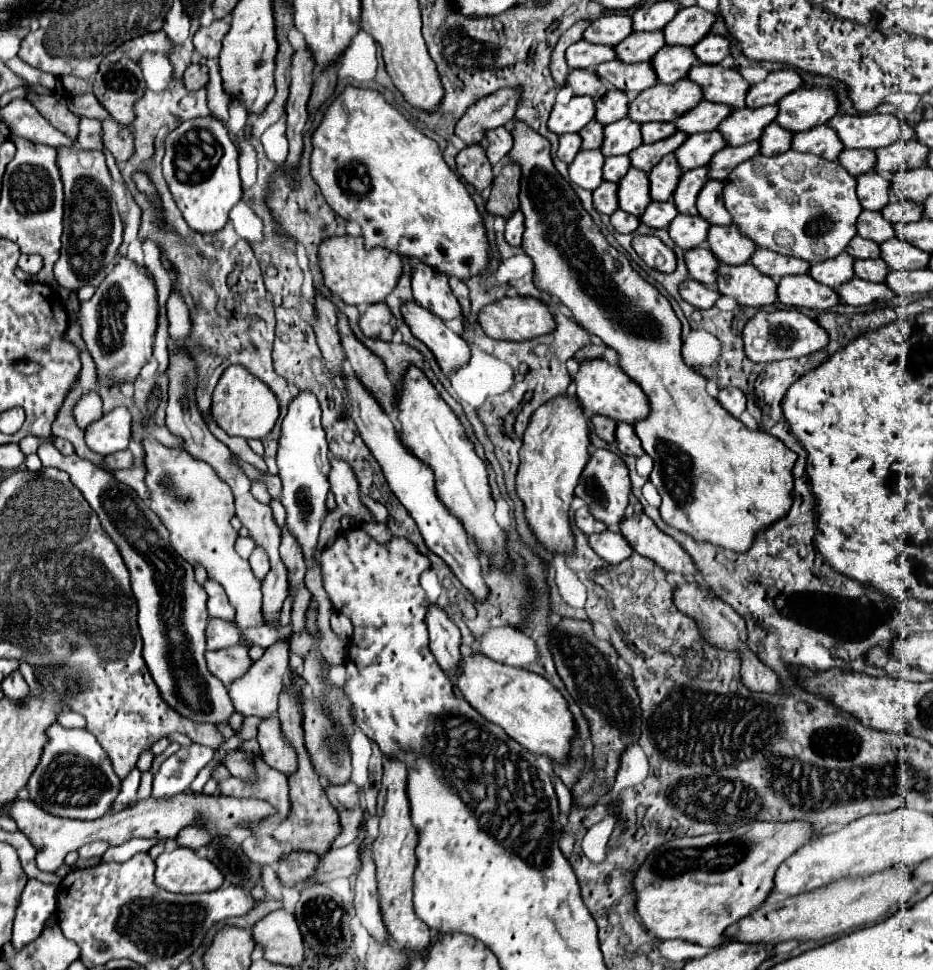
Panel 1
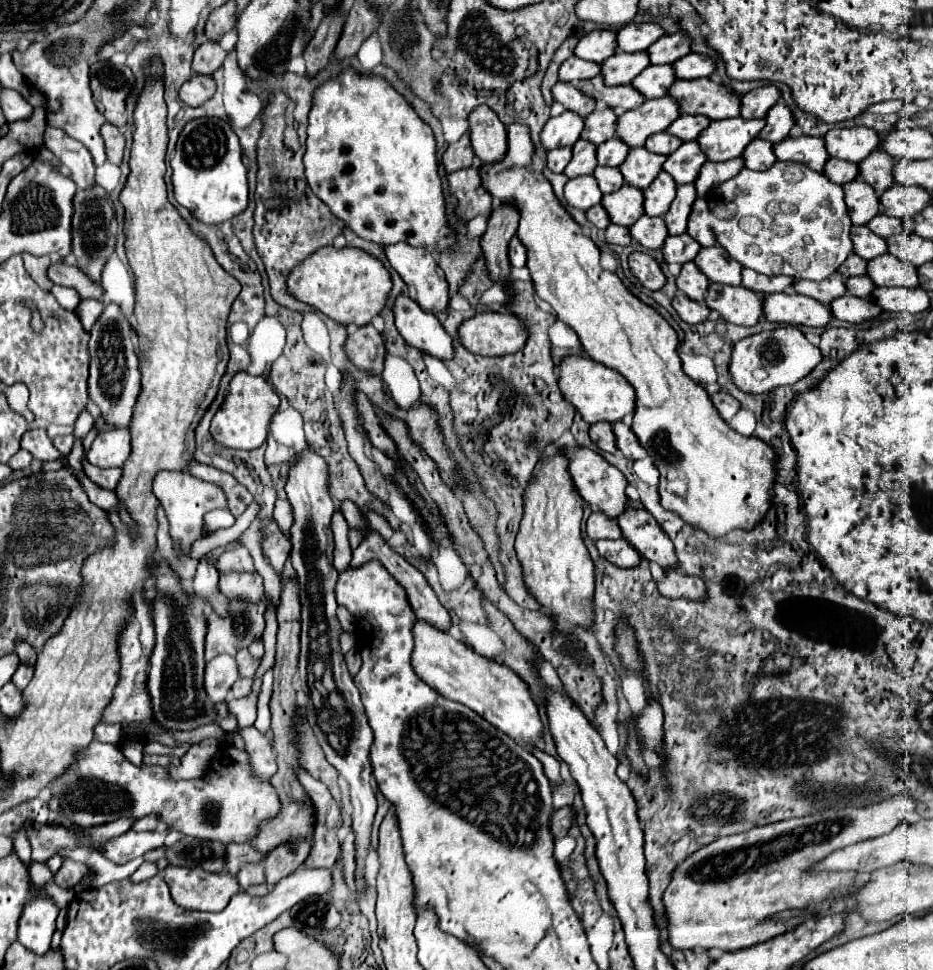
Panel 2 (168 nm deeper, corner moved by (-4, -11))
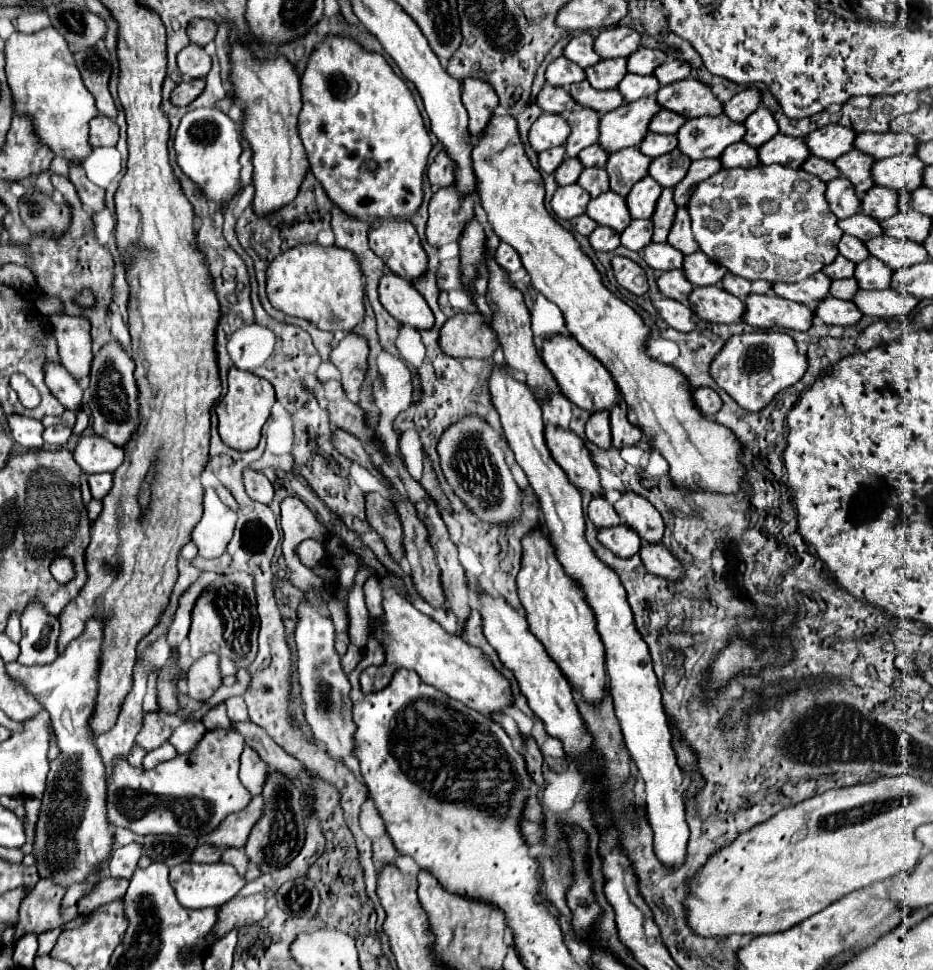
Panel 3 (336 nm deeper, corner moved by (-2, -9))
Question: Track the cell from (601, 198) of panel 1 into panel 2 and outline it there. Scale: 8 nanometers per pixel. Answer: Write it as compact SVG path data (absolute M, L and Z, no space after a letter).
M601 204L589 208L589 210L587 210L587 218L589 218L599 230L605 230L605 228L611 224L611 220L605 216L605 208L601 208Z

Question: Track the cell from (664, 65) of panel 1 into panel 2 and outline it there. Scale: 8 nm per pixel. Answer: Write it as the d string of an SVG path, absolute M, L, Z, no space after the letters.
M671 64L665 66L647 66L637 80L631 84L645 96L645 98L661 98L667 96L671 84L675 82L675 72Z

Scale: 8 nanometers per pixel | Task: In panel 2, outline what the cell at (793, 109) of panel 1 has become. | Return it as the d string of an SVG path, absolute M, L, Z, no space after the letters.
M775 104L775 108L771 108L767 112L765 120L767 120L767 126L761 130L759 138L773 142L773 144L785 140L789 136L791 128L795 126L795 116L785 104Z

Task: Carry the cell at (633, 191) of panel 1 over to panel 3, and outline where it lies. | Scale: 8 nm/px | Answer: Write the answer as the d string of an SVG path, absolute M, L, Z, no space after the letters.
M611 190L591 200L585 214L591 220L595 220L599 226L609 226L615 232L623 232L631 222L631 214L625 198Z

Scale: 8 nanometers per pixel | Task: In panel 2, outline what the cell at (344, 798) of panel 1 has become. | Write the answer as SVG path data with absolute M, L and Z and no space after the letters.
M307 770L297 772L299 782L311 796L315 808L315 836L313 848L305 862L309 868L333 868L339 858L339 838L337 832L341 828L341 808L333 800L328 788L317 782Z

